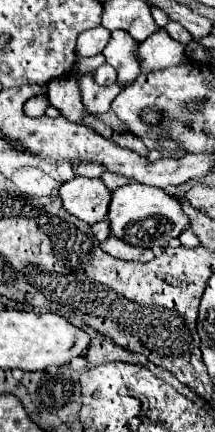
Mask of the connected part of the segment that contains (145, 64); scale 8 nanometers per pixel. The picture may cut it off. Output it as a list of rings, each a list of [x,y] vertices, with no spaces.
[[[165,30],[150,36],[138,48],[141,57],[140,69],[142,72],[151,72],[167,68],[167,66],[183,66],[187,62],[185,46],[173,40]]]

